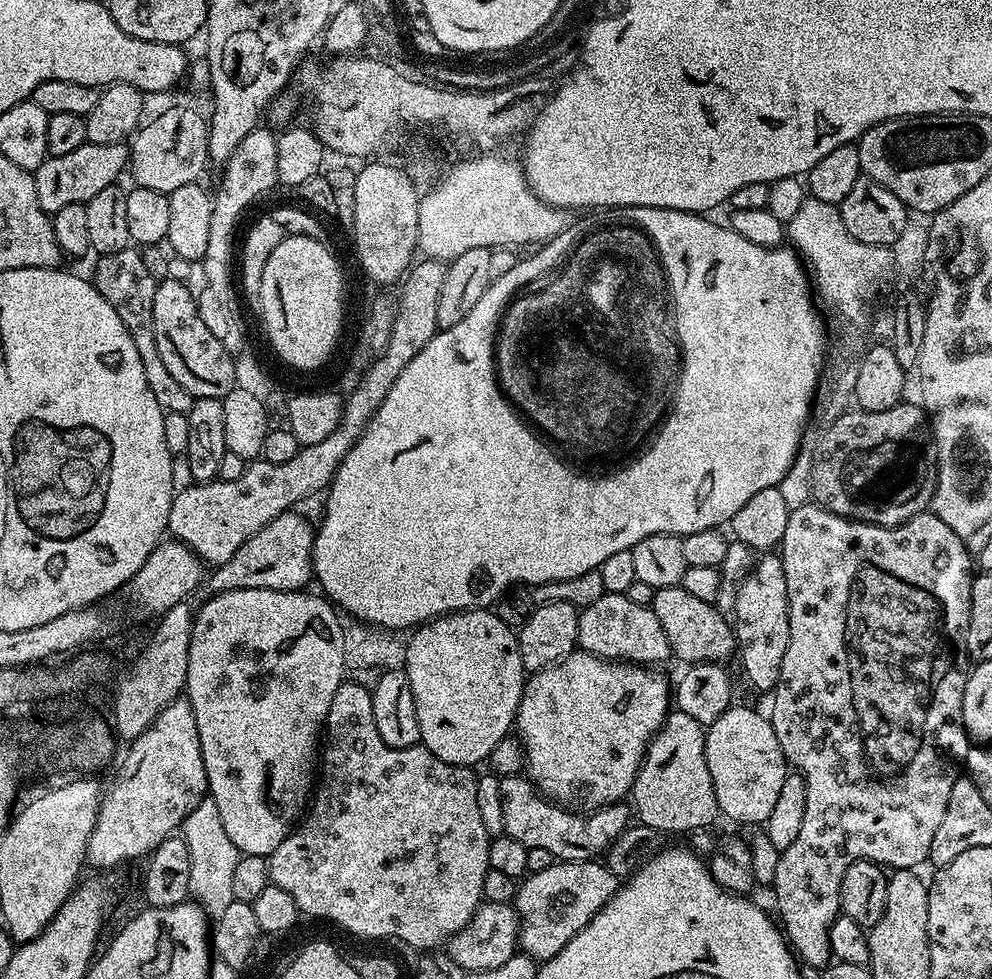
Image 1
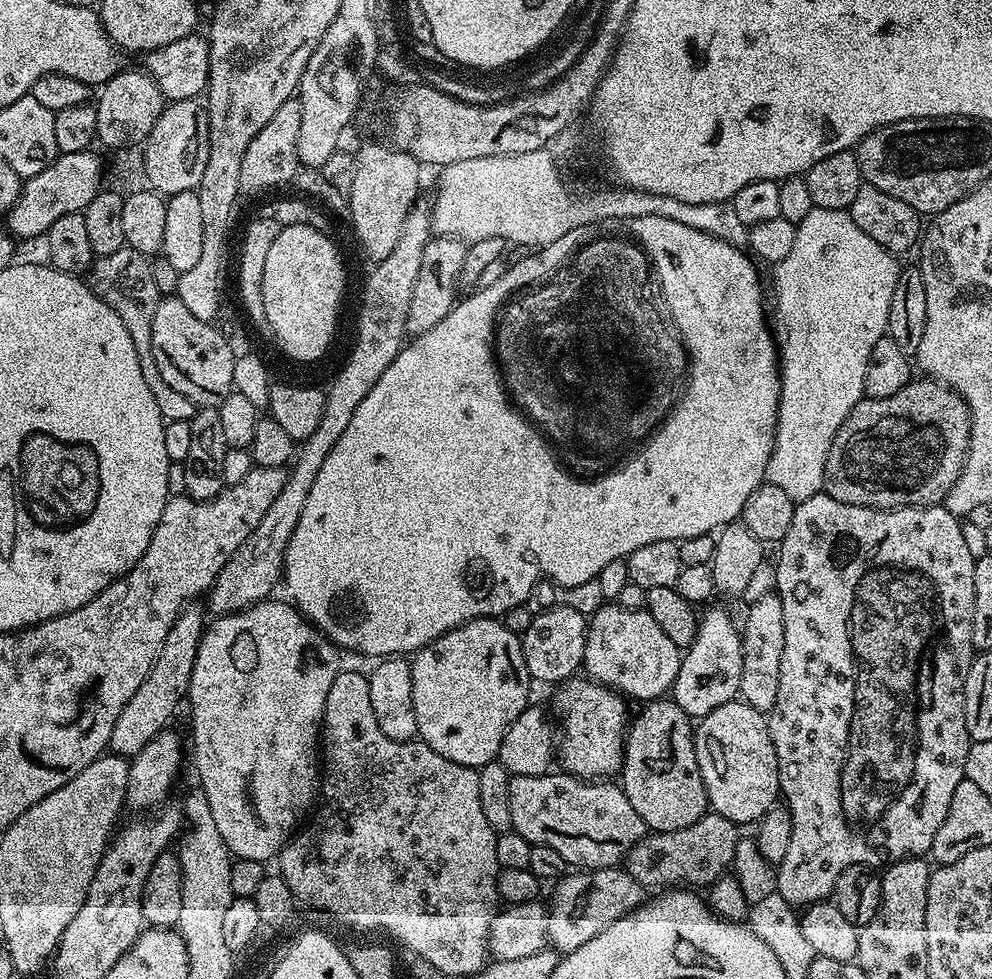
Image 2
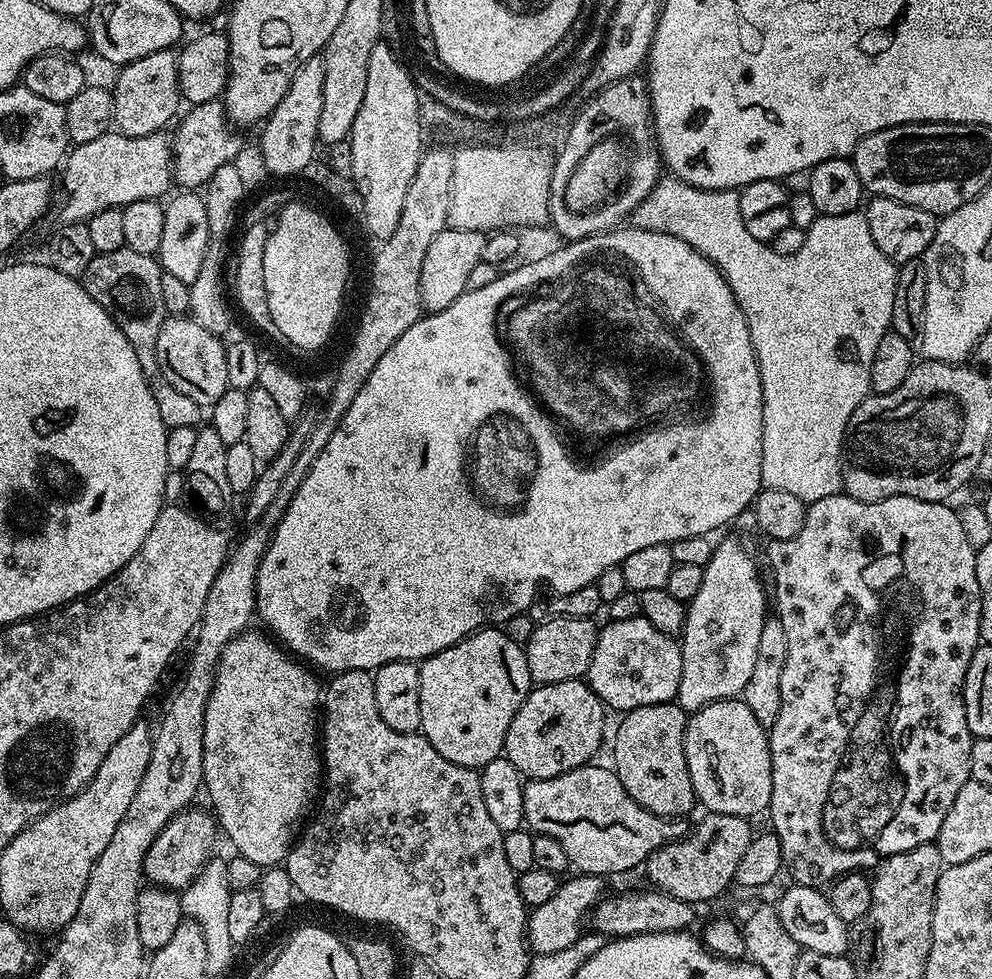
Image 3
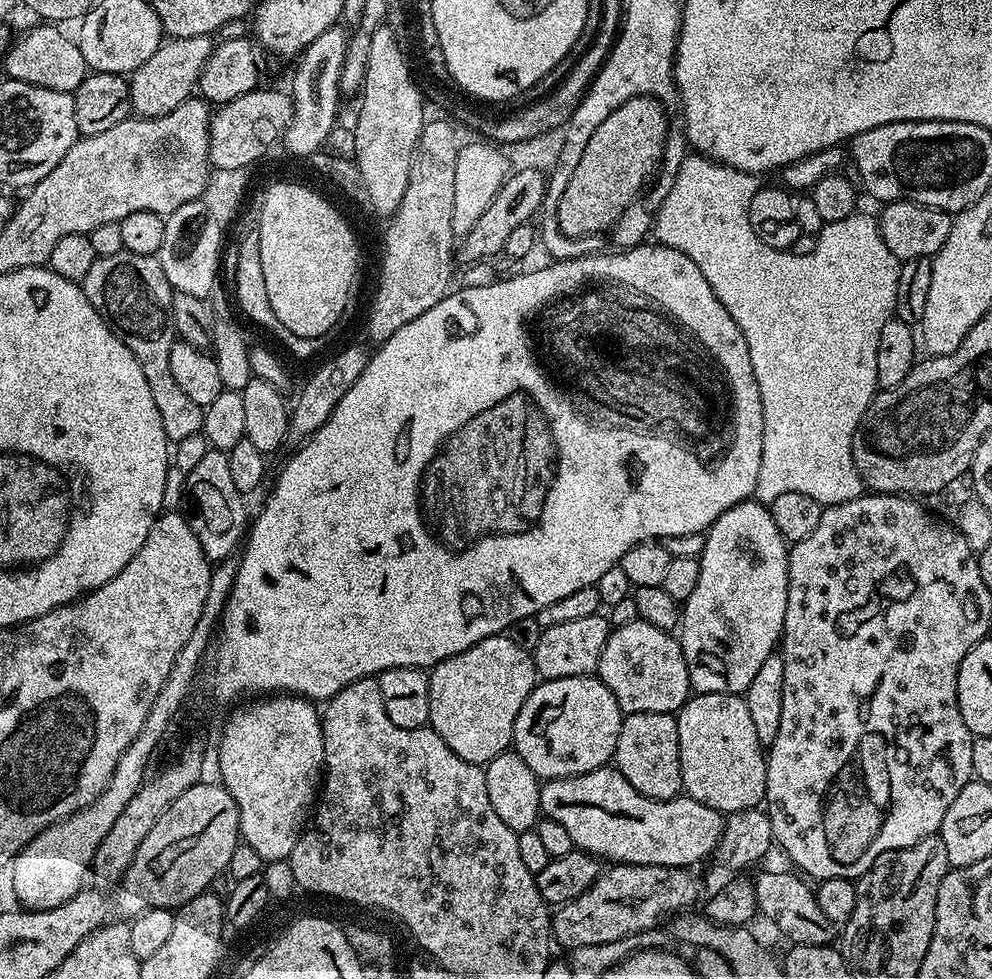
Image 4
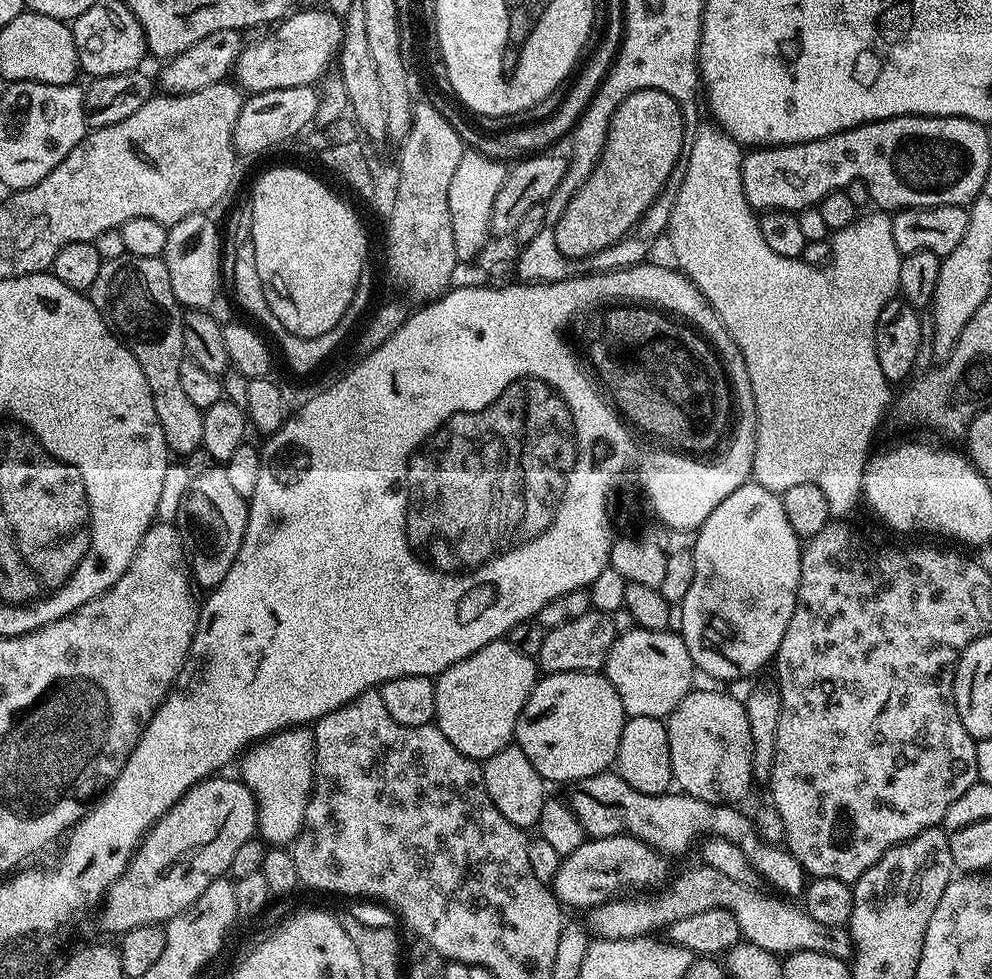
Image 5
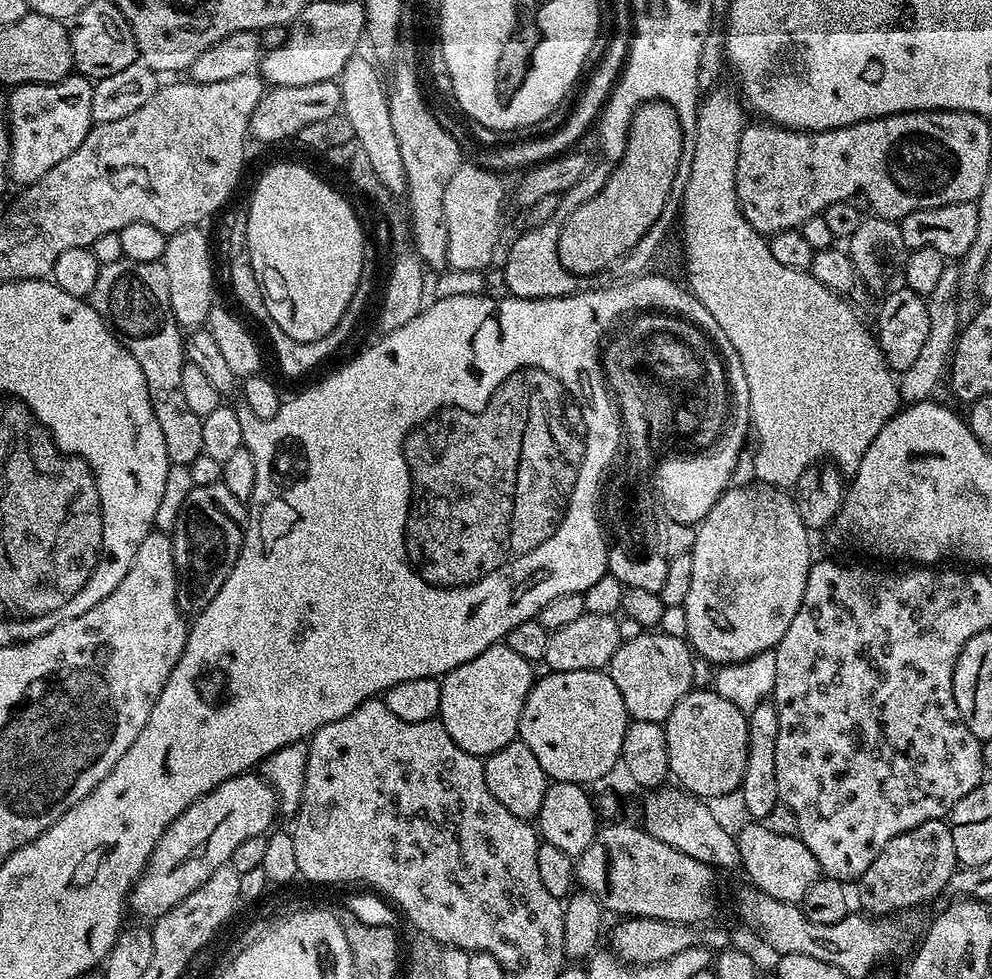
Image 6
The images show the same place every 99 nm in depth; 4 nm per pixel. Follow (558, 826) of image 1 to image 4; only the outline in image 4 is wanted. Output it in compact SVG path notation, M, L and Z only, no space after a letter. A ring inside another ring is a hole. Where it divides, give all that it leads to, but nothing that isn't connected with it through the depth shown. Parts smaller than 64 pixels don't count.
M605 766L577 776L546 780L540 785L540 811L547 819L558 822L570 834L579 851L612 864L653 864L667 868L691 869L692 864L713 855L722 838L725 817L718 810L690 798L687 794L673 800L655 800L638 794L614 766Z

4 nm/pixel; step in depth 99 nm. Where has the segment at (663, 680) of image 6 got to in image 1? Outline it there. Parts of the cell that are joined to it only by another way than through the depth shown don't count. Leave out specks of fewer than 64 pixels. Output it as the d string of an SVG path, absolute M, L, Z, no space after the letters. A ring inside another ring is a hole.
M605 592L598 602L579 609L578 638L579 651L598 656L601 660L631 662L641 666L660 666L664 659L672 656L672 647L658 622L658 614L652 608L630 602L623 592Z

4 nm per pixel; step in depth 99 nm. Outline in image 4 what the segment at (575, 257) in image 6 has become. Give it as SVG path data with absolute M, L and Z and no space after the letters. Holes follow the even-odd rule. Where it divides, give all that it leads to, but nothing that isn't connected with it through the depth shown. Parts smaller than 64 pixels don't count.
M635 96L614 110L614 114L610 114L610 118L606 118L606 122L594 130L594 138L586 142L582 159L578 161L574 174L570 174L570 182L566 182L566 191L558 202L558 226L569 240L607 233L617 218L629 211L627 208L635 202L644 183L655 174L664 156L664 143L668 140L668 116L664 108L661 101L651 96Z

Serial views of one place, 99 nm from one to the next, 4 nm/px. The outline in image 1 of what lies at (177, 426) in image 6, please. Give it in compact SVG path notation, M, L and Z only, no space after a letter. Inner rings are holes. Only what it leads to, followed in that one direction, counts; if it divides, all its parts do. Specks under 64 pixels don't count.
M129 246L114 254L106 254L97 259L96 269L90 273L98 294L114 306L114 314L122 318L122 326L130 334L134 346L138 346L138 358L142 358L142 370L146 374L146 382L154 398L158 398L158 406L165 412L188 412L192 409L193 397L178 382L174 382L174 374L166 370L162 362L162 354L158 354L158 346L154 342L154 290L157 280L150 270L146 270L146 262L142 262L140 252Z

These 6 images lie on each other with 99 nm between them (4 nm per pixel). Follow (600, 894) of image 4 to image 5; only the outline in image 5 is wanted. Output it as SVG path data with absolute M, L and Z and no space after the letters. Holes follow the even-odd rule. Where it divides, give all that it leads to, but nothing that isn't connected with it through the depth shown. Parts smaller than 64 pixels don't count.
M705 863L700 868L688 868L681 876L676 876L661 892L644 894L628 894L625 900L613 898L599 904L587 913L586 927L593 937L602 940L614 938L638 938L656 934L667 929L668 925L682 918L690 918L690 914L702 914L702 910L726 908L738 918L740 935L747 943L762 946L762 950L787 954L814 950L822 954L830 954L834 958L847 961L852 955L852 940L848 937L847 927L823 925L810 917L801 907L794 908L778 899L777 895L766 896L751 884L739 884L734 878L726 878Z

